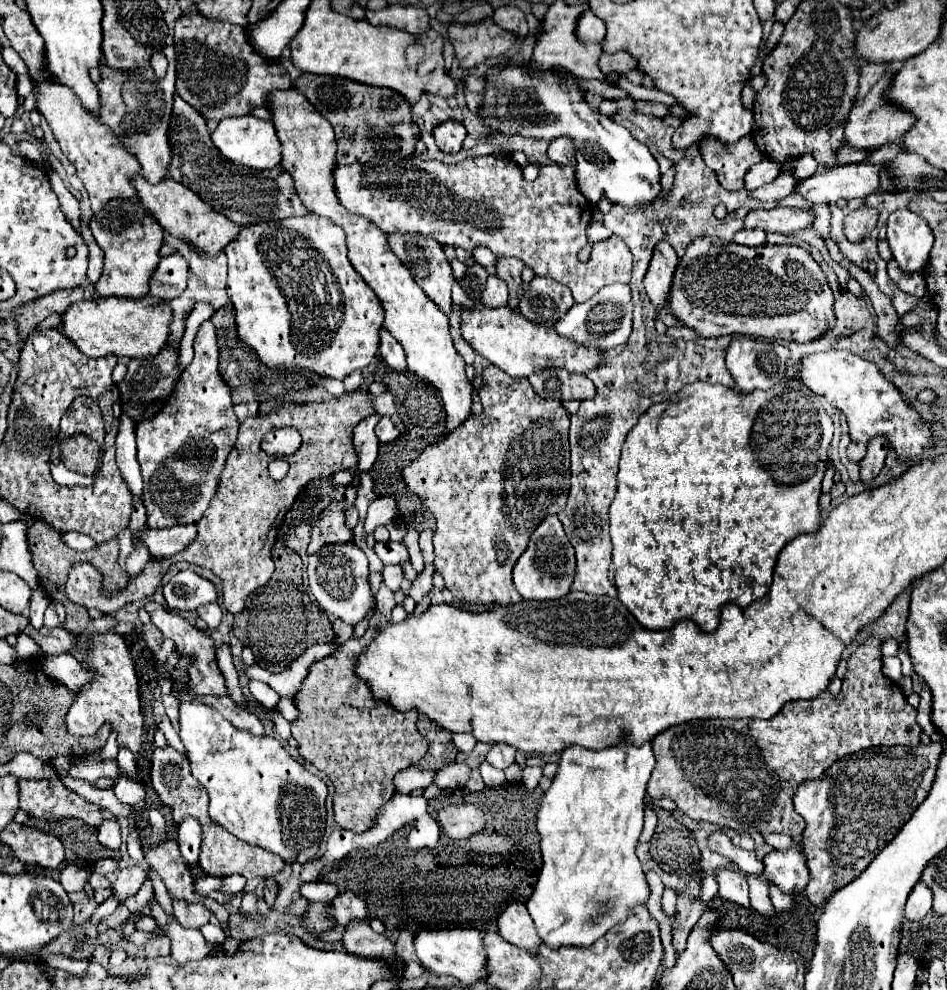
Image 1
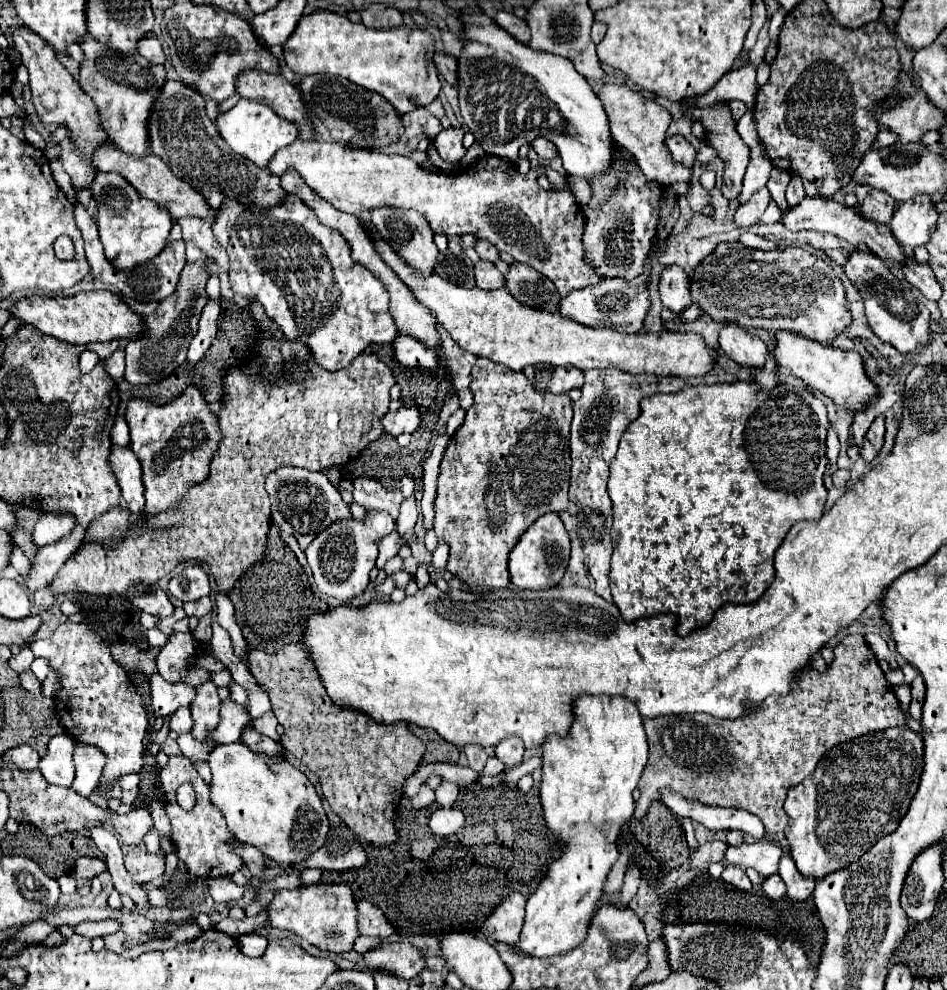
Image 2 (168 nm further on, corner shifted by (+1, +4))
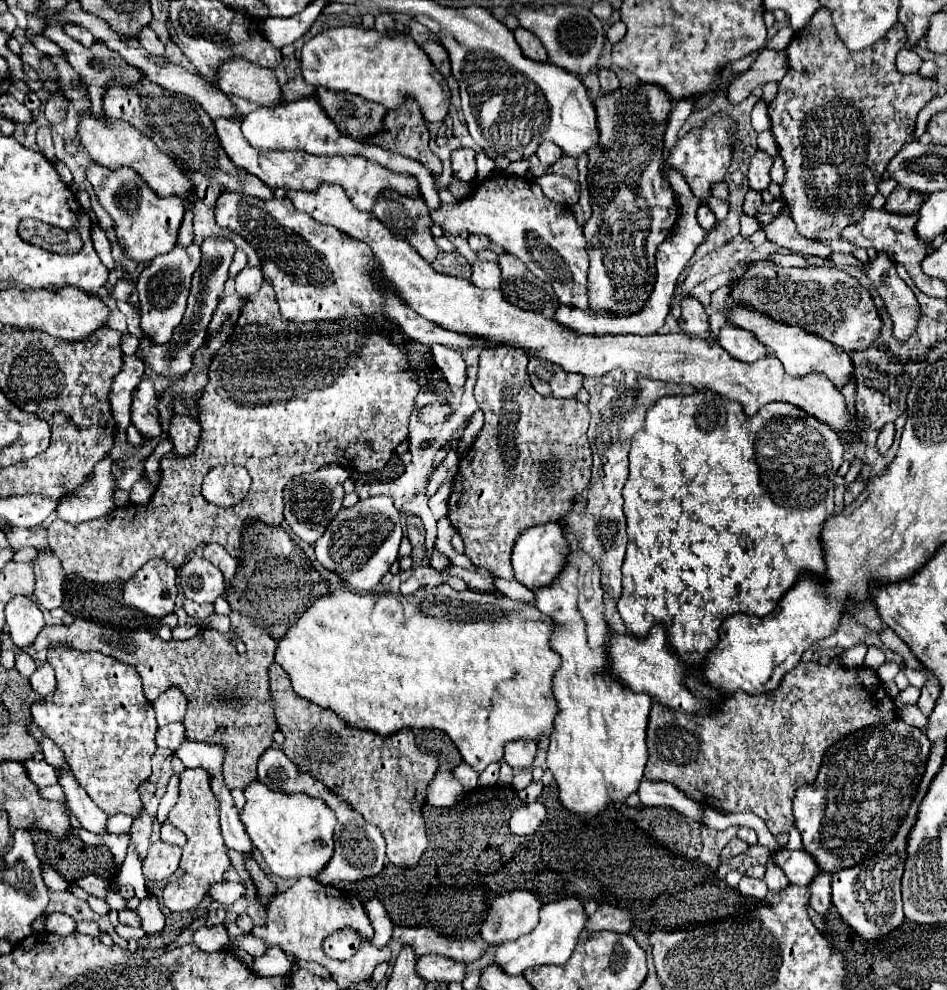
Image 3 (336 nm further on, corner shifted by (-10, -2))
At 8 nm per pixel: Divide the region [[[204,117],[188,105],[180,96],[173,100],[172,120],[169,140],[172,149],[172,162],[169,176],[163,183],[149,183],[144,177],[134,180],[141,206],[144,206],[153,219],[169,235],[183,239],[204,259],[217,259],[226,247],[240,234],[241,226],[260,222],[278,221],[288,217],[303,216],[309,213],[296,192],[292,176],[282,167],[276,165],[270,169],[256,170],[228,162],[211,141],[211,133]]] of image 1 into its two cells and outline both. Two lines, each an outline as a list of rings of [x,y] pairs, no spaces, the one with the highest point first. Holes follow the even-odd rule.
[[[180,96],[173,100],[169,140],[172,162],[169,176],[177,183],[188,187],[211,205],[215,211],[226,215],[241,226],[260,222],[278,221],[309,213],[296,192],[292,176],[276,165],[270,169],[256,170],[228,162],[211,141],[211,133],[204,117],[188,105]]]
[[[168,176],[163,183],[149,183],[144,177],[137,177],[134,180],[135,189],[138,192],[141,206],[144,206],[153,219],[160,224],[169,235],[183,239],[198,252],[204,259],[217,259],[225,252],[226,247],[240,234],[241,225],[233,223],[211,205],[200,199],[200,196],[188,187],[177,183],[175,179]]]

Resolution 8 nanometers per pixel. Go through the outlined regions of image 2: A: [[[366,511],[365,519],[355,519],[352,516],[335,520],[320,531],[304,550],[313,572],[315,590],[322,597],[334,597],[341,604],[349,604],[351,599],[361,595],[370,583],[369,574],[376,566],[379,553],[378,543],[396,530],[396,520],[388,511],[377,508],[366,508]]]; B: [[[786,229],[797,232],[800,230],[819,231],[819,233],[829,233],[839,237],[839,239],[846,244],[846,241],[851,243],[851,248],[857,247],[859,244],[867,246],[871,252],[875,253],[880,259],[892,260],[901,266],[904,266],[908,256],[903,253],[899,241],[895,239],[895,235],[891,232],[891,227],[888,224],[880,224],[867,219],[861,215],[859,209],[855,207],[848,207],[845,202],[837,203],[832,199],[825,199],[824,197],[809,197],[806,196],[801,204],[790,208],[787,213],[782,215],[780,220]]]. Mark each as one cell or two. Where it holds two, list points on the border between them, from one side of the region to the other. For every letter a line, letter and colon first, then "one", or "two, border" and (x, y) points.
A: one
B: one

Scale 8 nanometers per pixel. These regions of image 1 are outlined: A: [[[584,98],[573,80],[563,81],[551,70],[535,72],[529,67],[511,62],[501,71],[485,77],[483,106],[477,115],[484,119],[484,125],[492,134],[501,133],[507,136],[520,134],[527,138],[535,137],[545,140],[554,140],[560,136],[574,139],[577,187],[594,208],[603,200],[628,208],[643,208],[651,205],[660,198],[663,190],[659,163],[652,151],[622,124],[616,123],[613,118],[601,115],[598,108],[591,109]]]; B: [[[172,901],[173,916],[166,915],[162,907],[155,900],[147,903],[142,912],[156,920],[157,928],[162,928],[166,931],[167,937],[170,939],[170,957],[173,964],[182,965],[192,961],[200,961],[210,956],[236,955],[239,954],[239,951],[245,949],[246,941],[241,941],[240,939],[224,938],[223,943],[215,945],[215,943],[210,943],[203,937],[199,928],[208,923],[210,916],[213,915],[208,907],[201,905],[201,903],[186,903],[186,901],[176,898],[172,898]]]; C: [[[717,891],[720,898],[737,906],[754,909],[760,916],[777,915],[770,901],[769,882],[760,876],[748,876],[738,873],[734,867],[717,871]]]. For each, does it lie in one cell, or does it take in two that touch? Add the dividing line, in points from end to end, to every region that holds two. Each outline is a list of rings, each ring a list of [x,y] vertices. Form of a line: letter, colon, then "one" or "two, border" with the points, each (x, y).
A: one
B: two, border (173, 916), (183, 926), (198, 929)
C: two, border (747, 877), (746, 881), (751, 907)

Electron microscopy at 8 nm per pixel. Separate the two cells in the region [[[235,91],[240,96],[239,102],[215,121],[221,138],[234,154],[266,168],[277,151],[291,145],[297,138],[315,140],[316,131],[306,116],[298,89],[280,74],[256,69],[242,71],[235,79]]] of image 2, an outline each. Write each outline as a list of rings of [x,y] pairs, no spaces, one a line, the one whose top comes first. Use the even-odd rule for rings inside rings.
[[[256,69],[242,71],[235,79],[235,91],[240,98],[264,103],[282,119],[296,123],[300,129],[298,139],[315,140],[316,131],[306,116],[298,89],[280,74]]]
[[[240,98],[230,111],[221,114],[215,121],[217,130],[229,148],[240,157],[258,165],[260,168],[268,167],[271,158],[287,145],[291,145],[299,138],[300,129],[296,123],[279,117],[275,111],[264,103],[252,99]]]

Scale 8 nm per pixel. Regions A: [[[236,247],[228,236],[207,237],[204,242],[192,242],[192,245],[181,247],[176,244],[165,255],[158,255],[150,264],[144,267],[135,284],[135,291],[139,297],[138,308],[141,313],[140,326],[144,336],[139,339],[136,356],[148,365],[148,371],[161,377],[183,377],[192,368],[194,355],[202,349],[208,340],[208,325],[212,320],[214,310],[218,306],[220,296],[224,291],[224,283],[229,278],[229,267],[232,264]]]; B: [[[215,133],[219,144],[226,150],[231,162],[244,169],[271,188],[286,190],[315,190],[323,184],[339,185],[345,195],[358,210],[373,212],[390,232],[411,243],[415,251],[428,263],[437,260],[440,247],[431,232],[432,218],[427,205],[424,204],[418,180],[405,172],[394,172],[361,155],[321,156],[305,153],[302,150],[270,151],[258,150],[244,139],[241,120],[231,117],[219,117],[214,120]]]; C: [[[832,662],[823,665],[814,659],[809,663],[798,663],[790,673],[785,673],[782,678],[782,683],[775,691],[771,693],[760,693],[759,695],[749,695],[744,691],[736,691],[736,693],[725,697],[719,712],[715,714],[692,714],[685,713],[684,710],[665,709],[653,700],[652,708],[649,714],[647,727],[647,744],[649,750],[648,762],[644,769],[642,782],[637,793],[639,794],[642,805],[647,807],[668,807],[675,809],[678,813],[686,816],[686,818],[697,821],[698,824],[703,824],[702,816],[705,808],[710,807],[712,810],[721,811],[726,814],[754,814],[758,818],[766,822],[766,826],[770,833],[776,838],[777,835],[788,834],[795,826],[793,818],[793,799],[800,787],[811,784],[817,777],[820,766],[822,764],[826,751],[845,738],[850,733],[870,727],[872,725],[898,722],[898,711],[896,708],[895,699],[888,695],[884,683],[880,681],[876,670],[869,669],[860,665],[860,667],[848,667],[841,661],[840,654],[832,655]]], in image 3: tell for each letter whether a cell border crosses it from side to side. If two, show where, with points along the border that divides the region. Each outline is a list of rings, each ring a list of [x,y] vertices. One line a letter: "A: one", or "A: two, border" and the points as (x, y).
A: two, border (200, 243), (200, 262), (191, 276), (185, 309), (172, 335), (162, 343), (144, 336)
B: two, border (421, 198), (387, 189), (377, 199), (371, 208), (372, 211)
C: two, border (643, 778), (670, 782), (687, 796), (700, 802), (705, 807)

